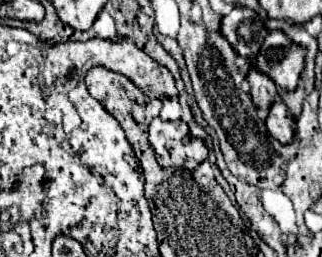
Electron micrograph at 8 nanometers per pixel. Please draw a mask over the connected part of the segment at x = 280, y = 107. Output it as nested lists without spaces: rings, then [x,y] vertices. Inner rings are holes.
[[[275,101],[271,105],[271,111],[269,111],[269,117],[265,121],[269,133],[279,141],[279,143],[289,143],[293,139],[293,115],[291,111],[287,109],[287,105],[283,101]]]

